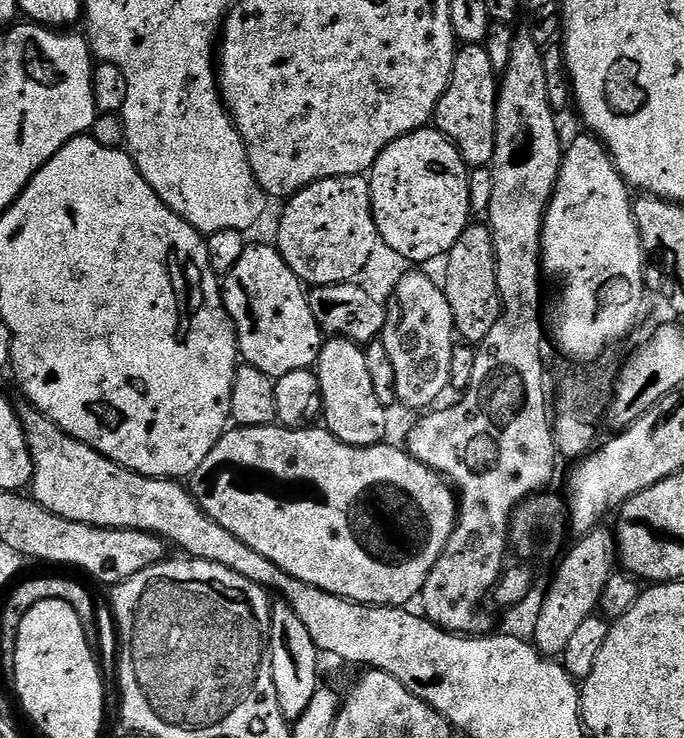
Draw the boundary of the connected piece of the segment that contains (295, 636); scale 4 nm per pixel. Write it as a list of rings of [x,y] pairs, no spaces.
[[[276,602],[272,604],[270,614],[270,658],[274,674],[274,690],[278,690],[278,706],[282,706],[282,714],[290,722],[302,718],[306,714],[306,706],[310,706],[310,698],[314,698],[320,680],[321,653],[316,647],[314,638],[310,638],[305,624],[294,614],[289,604]]]

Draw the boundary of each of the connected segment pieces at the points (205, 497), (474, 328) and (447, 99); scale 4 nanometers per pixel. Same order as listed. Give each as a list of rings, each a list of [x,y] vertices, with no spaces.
[[[269,426],[267,428],[233,427],[225,432],[224,437],[217,442],[214,450],[198,466],[198,470],[190,478],[192,499],[196,501],[202,512],[222,530],[230,530],[234,538],[246,542],[250,550],[258,550],[262,558],[270,558],[274,566],[286,570],[294,578],[306,582],[310,586],[318,586],[318,590],[340,596],[343,600],[353,600],[355,604],[371,604],[373,606],[408,606],[419,597],[422,586],[434,570],[434,562],[442,554],[446,542],[450,542],[450,534],[456,528],[458,515],[458,497],[451,484],[434,470],[430,470],[422,462],[418,462],[403,447],[395,448],[389,442],[381,442],[369,448],[355,448],[342,442],[333,432],[323,426],[307,428],[285,428]]]
[[[473,223],[462,234],[462,238],[454,242],[443,264],[442,287],[454,314],[457,337],[465,344],[478,345],[482,338],[486,338],[486,334],[490,334],[494,322],[498,322],[500,317],[500,295],[491,232],[483,223]]]
[[[465,44],[456,53],[454,70],[446,94],[436,107],[435,127],[462,154],[469,169],[489,167],[494,158],[496,141],[496,94],[498,74],[490,66],[490,54],[483,44]]]

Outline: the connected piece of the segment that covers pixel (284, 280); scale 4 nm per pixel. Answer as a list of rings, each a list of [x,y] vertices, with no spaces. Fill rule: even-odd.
[[[249,243],[245,247],[234,270],[223,277],[222,291],[228,316],[236,327],[236,347],[243,363],[279,378],[315,365],[322,333],[318,322],[314,322],[314,314],[310,314],[305,285],[286,266],[279,248],[268,244]]]

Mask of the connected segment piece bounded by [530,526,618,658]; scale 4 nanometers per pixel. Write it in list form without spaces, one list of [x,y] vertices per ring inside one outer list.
[[[601,526],[588,532],[585,536],[579,537],[575,541],[577,544],[567,549],[563,553],[562,559],[559,561],[560,569],[556,572],[556,577],[552,580],[552,585],[548,588],[548,593],[544,596],[544,601],[540,604],[540,613],[536,616],[536,625],[532,628],[531,643],[542,655],[549,658],[563,657],[566,646],[570,642],[570,637],[582,626],[582,622],[586,622],[586,618],[590,618],[599,609],[600,599],[602,598],[602,590],[606,590],[606,582],[613,576],[614,568],[618,560],[616,550],[616,538],[611,527]]]

